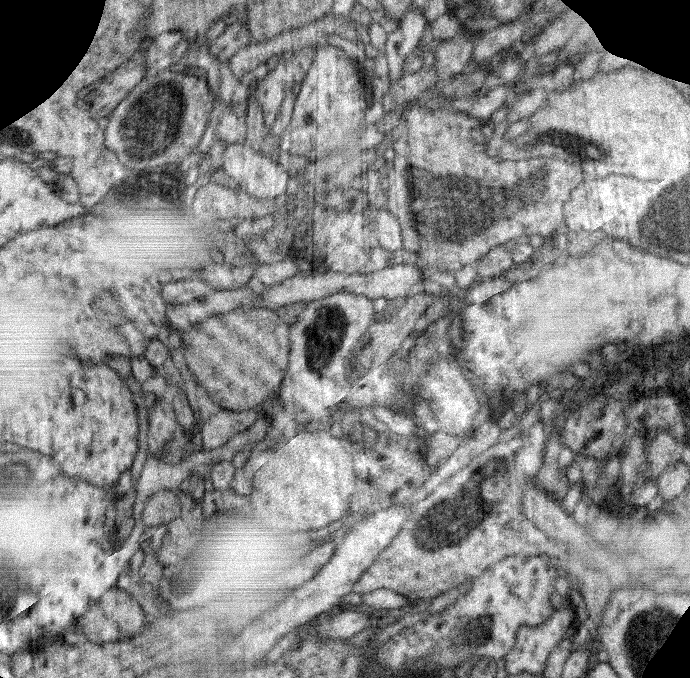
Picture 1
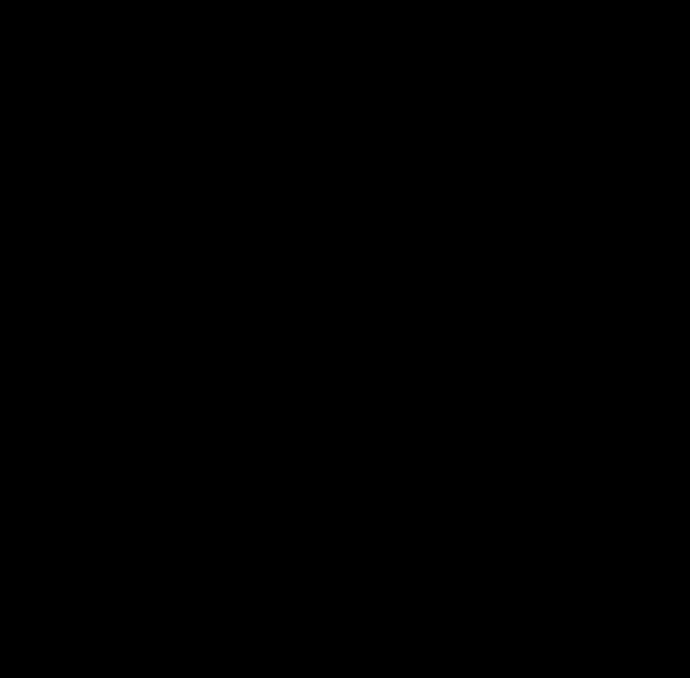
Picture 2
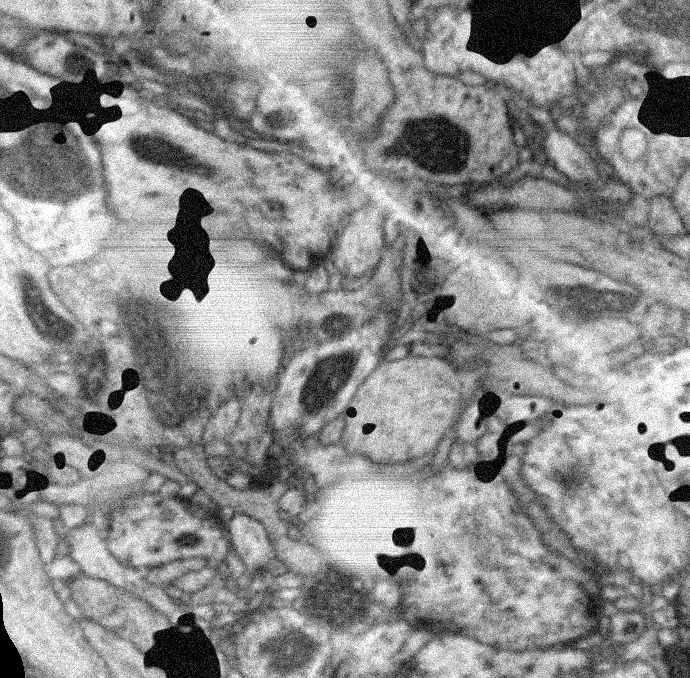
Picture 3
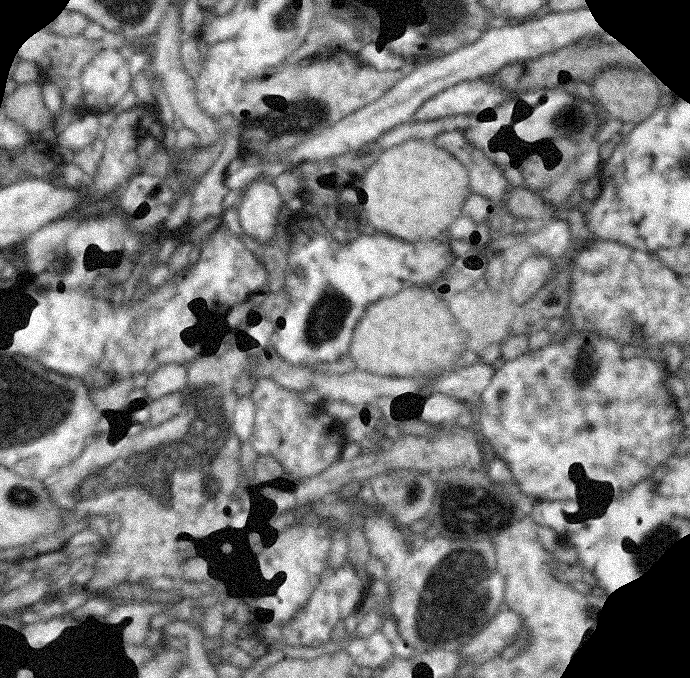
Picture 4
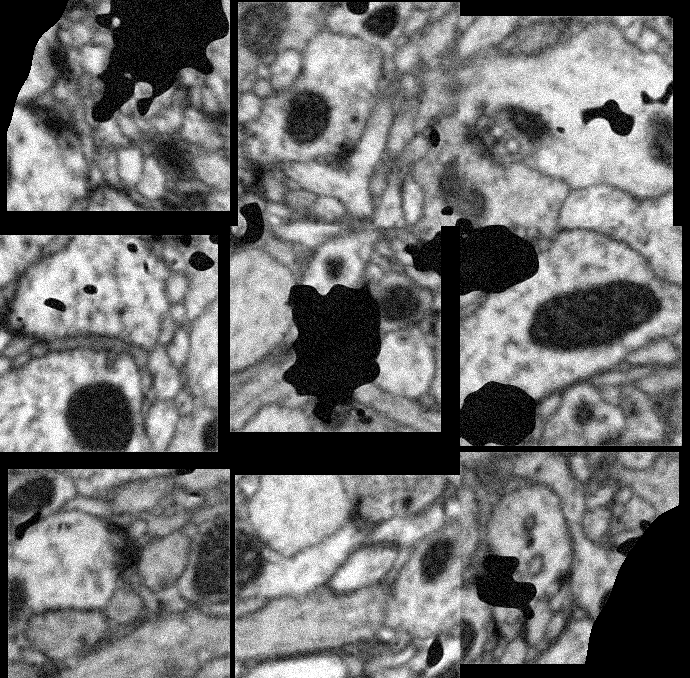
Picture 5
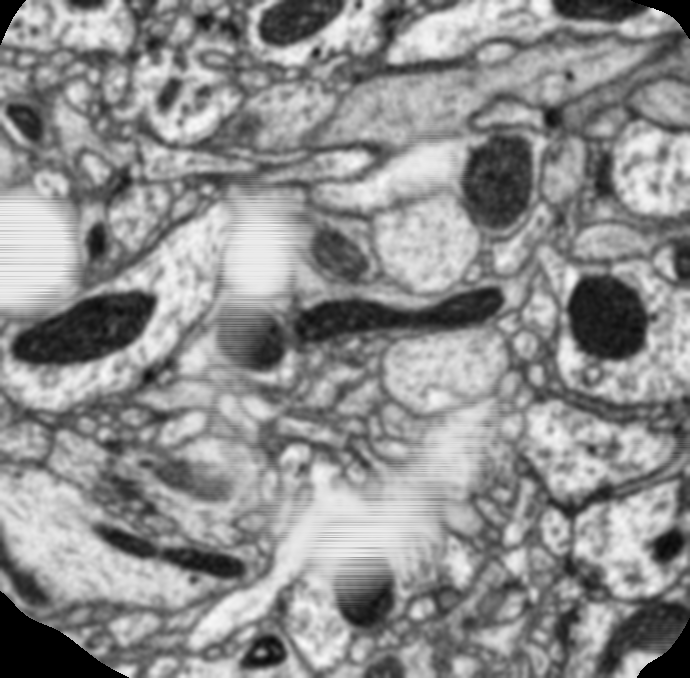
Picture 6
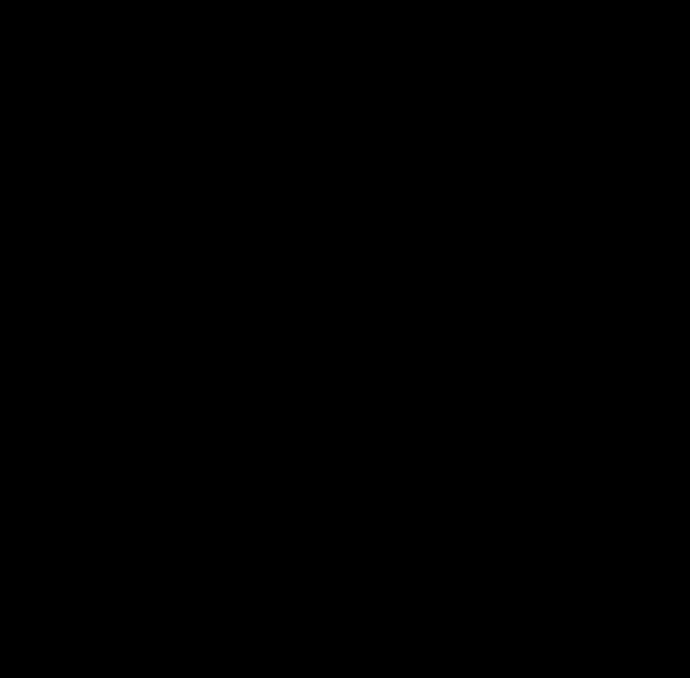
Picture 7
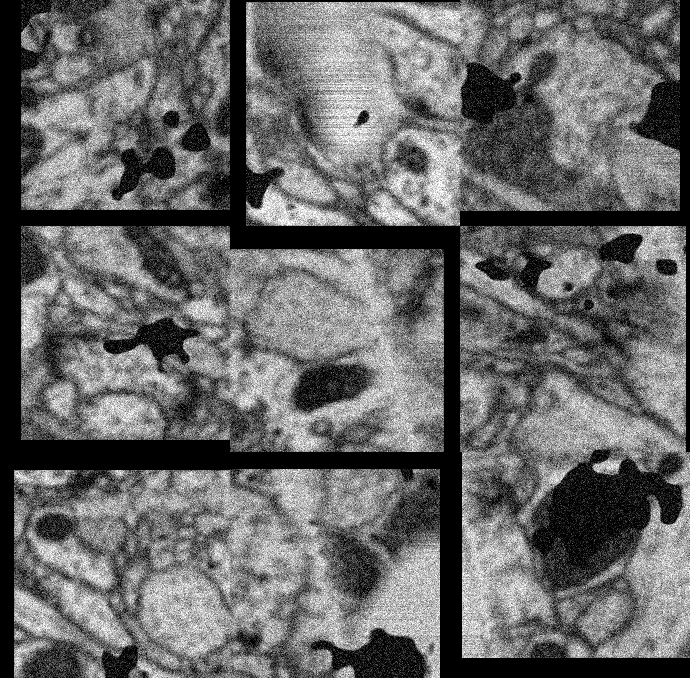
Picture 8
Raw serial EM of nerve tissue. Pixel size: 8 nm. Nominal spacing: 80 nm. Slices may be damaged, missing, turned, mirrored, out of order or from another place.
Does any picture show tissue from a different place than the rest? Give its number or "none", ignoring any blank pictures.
none

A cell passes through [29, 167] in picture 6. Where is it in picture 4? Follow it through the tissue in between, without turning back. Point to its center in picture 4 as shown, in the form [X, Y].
[24, 105]

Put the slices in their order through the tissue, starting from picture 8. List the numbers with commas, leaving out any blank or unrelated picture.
8, 4, 1, 3, 5, 6

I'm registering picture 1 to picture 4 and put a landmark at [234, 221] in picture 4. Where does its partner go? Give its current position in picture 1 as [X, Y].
[486, 388]

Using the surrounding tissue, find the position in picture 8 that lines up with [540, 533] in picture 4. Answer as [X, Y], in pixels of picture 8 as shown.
[322, 502]

